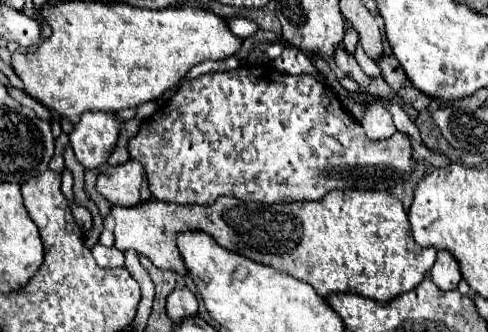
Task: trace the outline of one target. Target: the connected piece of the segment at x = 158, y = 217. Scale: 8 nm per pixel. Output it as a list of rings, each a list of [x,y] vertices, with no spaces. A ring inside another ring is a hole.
[[[331,191],[321,201],[307,203],[279,203],[279,205],[263,205],[239,201],[235,197],[219,197],[213,205],[175,205],[163,201],[145,201],[133,207],[111,205],[109,213],[115,217],[115,247],[121,251],[135,249],[137,253],[149,257],[153,265],[161,269],[171,269],[179,275],[185,275],[183,259],[175,245],[175,235],[187,229],[201,229],[219,241],[221,247],[227,247],[247,259],[269,265],[277,271],[285,271],[305,283],[309,283],[321,297],[331,293],[359,293],[377,301],[387,301],[393,295],[407,293],[415,289],[421,279],[427,275],[431,265],[435,263],[437,249],[421,247],[411,237],[411,225],[407,221],[407,213],[403,203],[387,193],[387,191]]]

